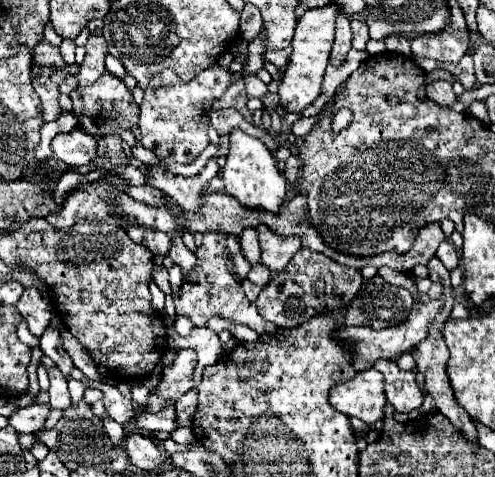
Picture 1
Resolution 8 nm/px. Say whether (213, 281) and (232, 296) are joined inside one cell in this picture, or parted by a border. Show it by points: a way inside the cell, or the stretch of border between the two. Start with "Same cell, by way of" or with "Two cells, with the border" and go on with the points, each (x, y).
Same cell, by way of (230, 280)

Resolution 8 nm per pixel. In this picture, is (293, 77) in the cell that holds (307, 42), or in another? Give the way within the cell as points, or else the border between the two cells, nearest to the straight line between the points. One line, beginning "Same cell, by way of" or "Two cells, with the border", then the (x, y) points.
Same cell, by way of (307, 63)

